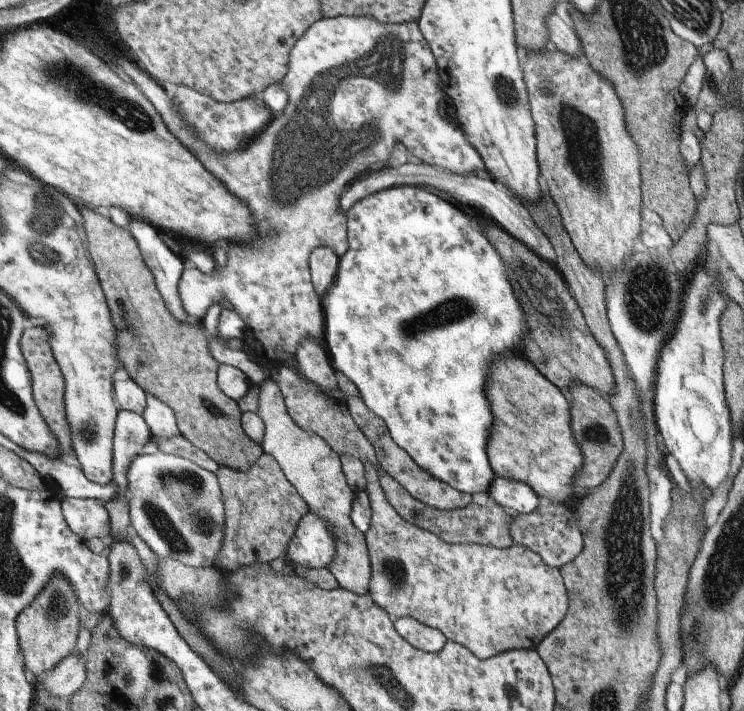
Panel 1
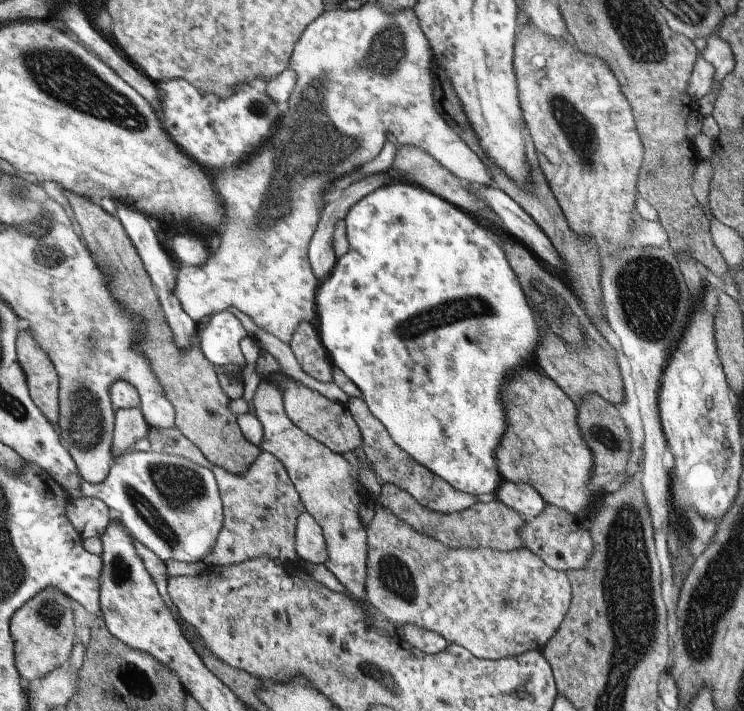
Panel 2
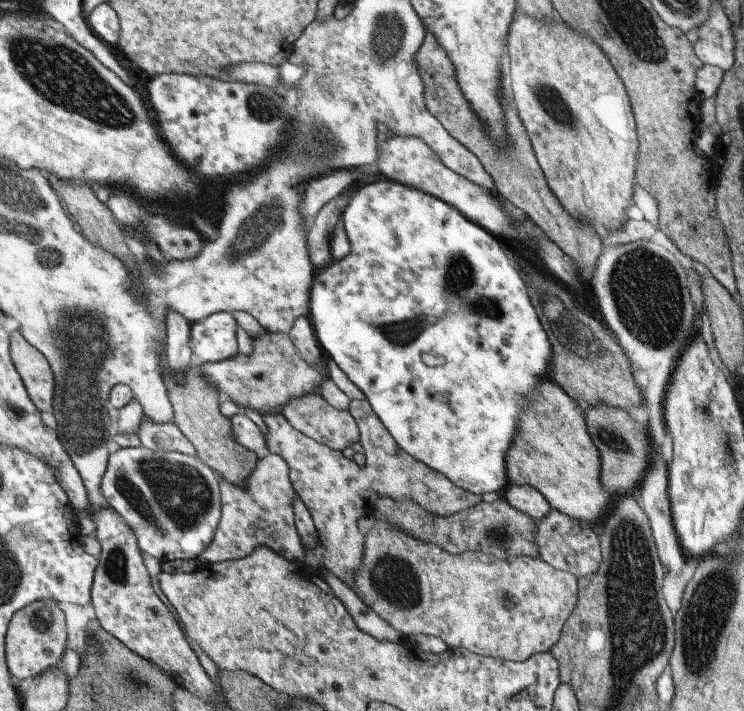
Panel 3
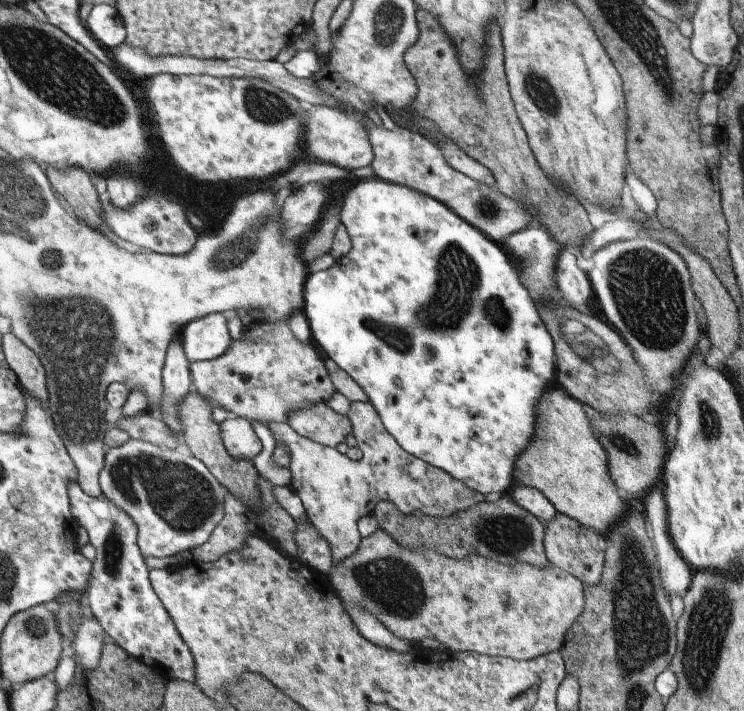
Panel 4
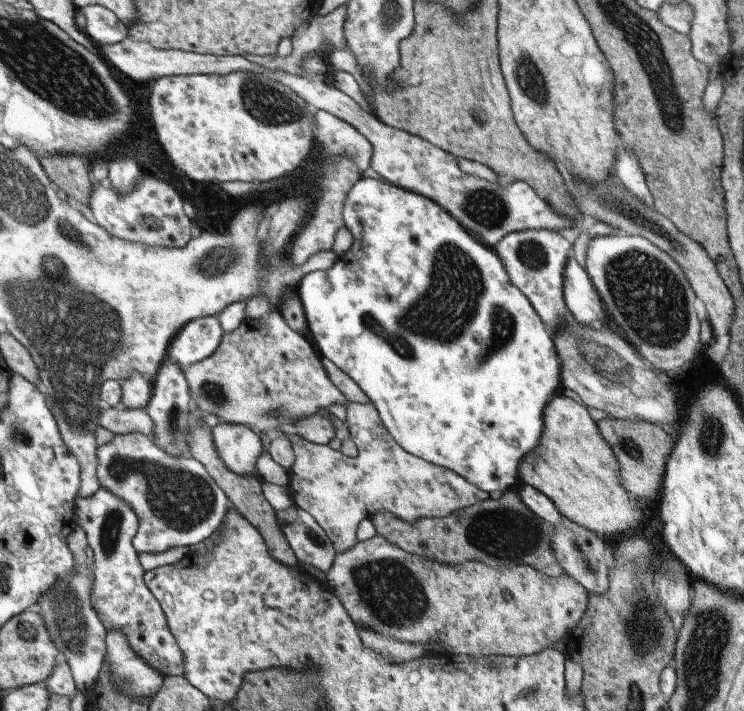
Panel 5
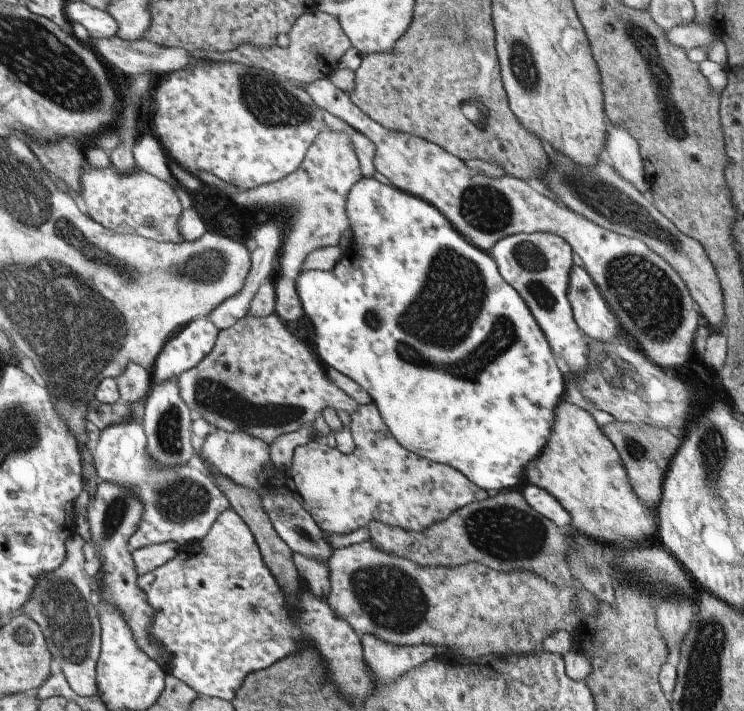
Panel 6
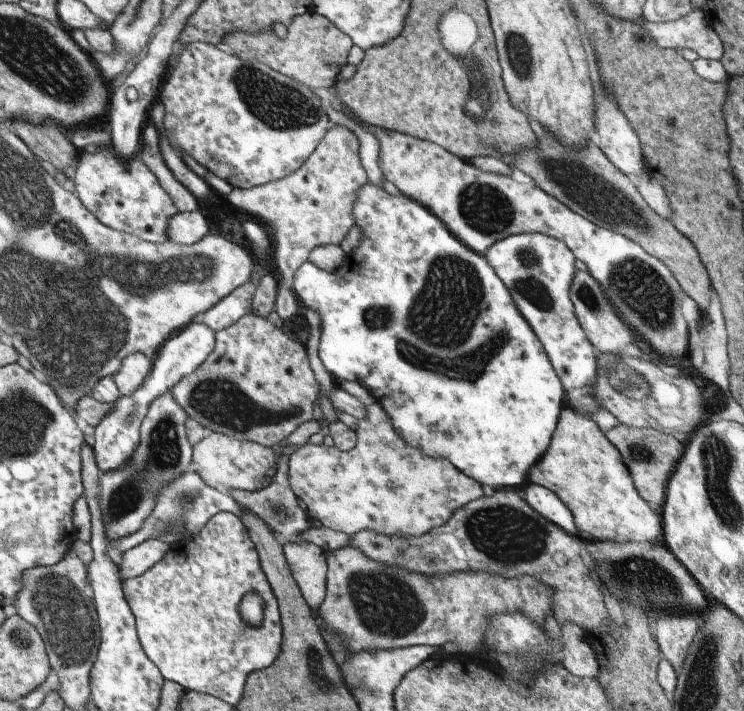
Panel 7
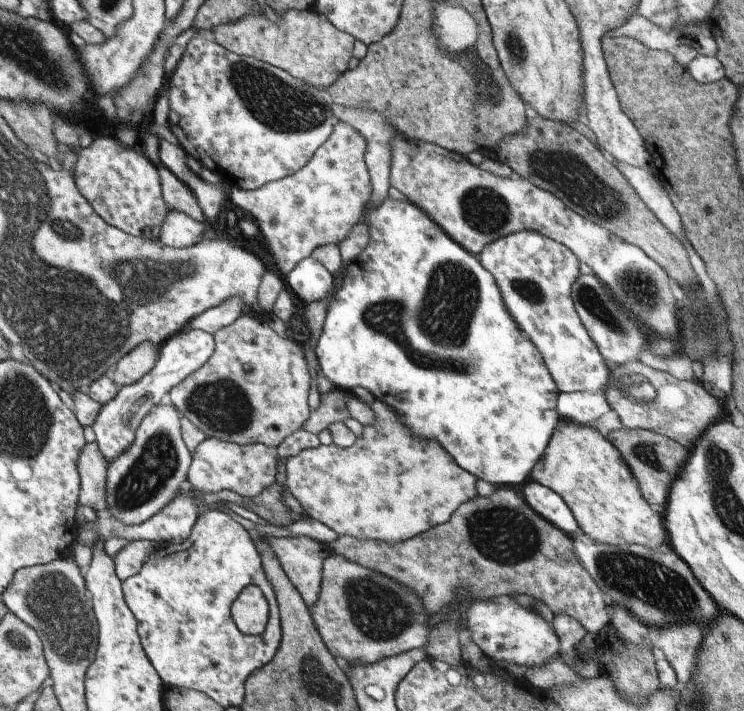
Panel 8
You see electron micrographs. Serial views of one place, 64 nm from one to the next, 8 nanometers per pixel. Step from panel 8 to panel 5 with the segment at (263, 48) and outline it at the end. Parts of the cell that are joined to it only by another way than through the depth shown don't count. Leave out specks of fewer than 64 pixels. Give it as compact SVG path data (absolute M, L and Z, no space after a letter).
M347 3L341 4L327 14L327 16L317 16L313 15L309 18L309 22L303 22L299 28L295 28L295 32L291 35L291 53L289 56L275 56L273 53L271 56L253 56L253 54L245 54L246 59L249 62L255 62L267 70L283 70L287 74L295 74L297 76L303 76L303 70L301 70L301 62L307 54L315 54L319 56L322 60L326 61L329 54L325 52L325 48L329 46L332 51L345 49L345 38L343 38L342 31L342 21L345 18L345 12L347 12Z

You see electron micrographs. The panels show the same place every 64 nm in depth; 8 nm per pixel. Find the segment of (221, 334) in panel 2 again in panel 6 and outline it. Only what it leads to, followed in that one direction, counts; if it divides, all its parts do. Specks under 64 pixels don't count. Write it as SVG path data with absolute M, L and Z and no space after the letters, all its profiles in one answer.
M205 317L194 319L169 338L150 372L150 384L161 385L194 368L214 348L217 331Z

